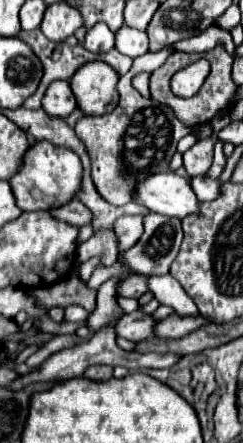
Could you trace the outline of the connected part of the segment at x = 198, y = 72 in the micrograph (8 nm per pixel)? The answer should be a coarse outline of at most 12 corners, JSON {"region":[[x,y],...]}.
{"region":[[207,60],[183,68],[173,80],[181,98],[195,96],[209,74]]}

